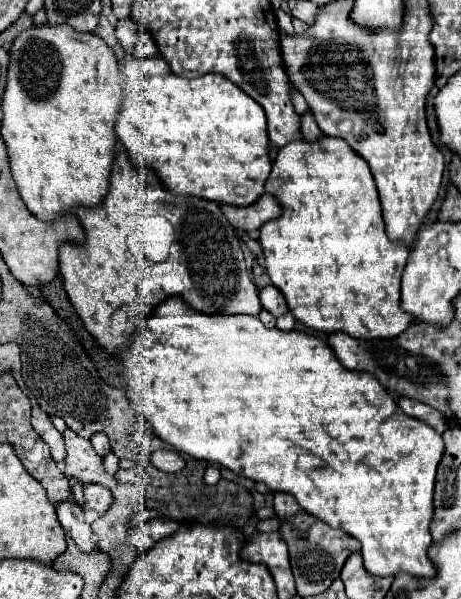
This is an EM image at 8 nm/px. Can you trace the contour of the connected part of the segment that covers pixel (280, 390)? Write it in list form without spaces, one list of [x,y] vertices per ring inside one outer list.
[[[168,298],[162,304],[158,304],[152,314],[144,318],[144,326],[134,334],[130,346],[122,352],[122,368],[124,368],[124,382],[126,382],[126,398],[134,406],[140,420],[148,422],[154,430],[154,434],[170,444],[174,450],[180,450],[192,458],[216,462],[224,468],[230,468],[234,474],[246,476],[254,482],[264,482],[270,490],[288,492],[296,498],[296,502],[310,514],[314,514],[318,520],[326,522],[332,528],[342,528],[346,534],[354,536],[362,544],[362,556],[364,556],[364,568],[372,576],[396,576],[400,572],[406,572],[414,578],[434,578],[436,566],[432,564],[428,556],[428,548],[432,546],[430,536],[430,524],[434,518],[434,476],[436,466],[442,458],[442,436],[428,424],[406,416],[402,410],[398,410],[398,404],[392,400],[392,396],[382,388],[382,384],[358,370],[346,370],[338,358],[334,356],[334,350],[330,346],[306,332],[290,330],[282,332],[278,328],[266,328],[258,316],[246,316],[246,314],[204,314],[194,308],[190,308],[182,298]]]

